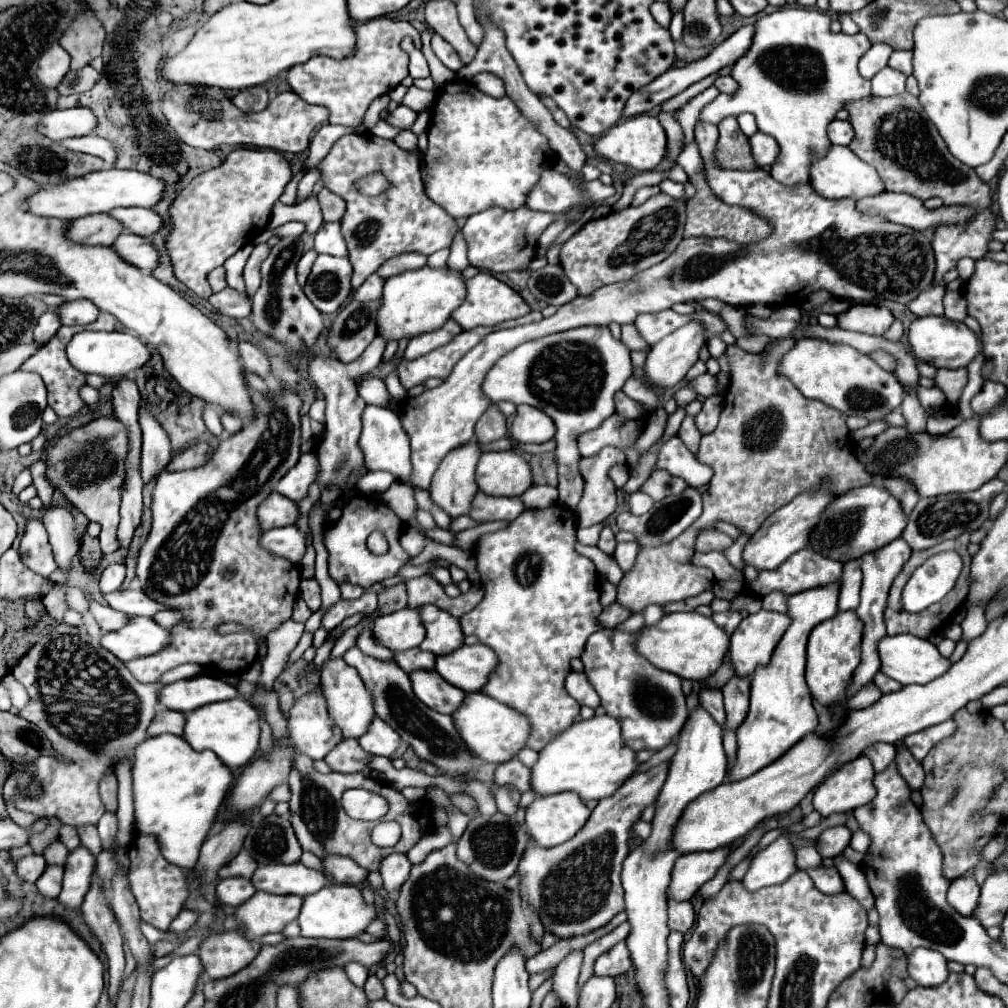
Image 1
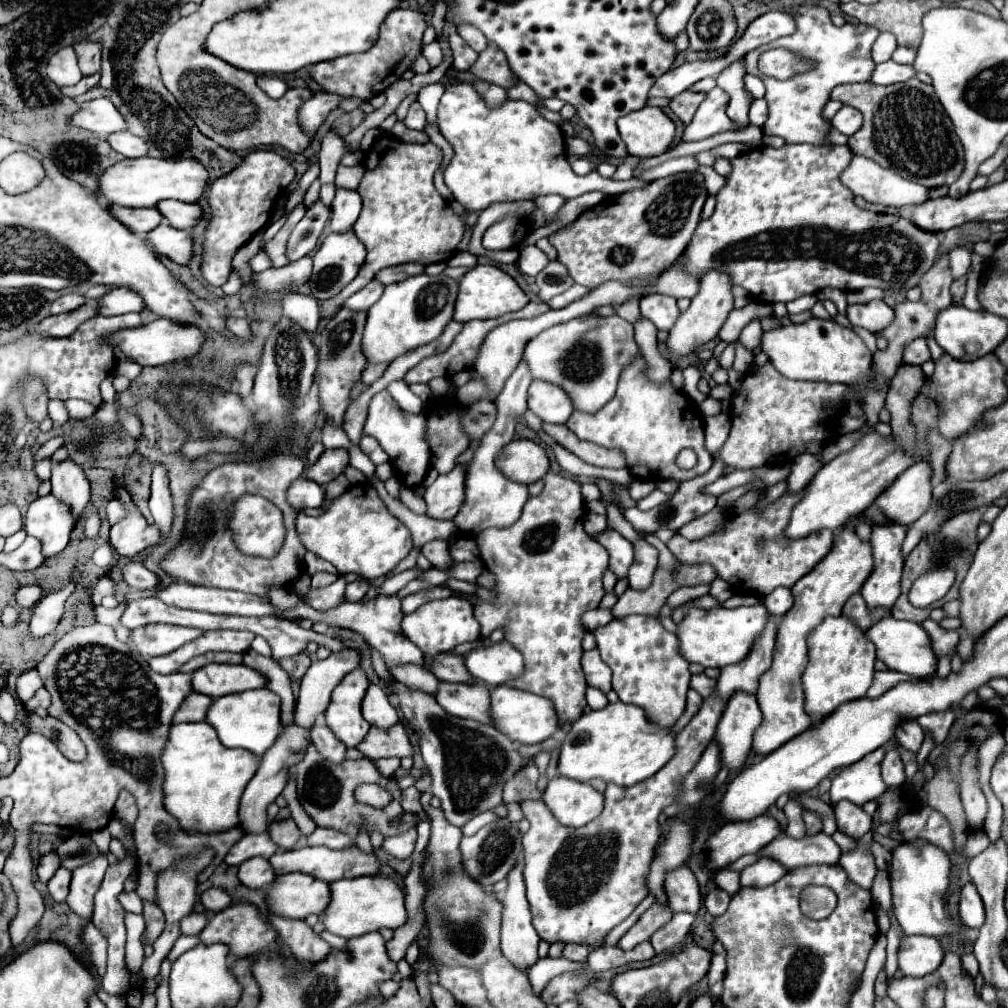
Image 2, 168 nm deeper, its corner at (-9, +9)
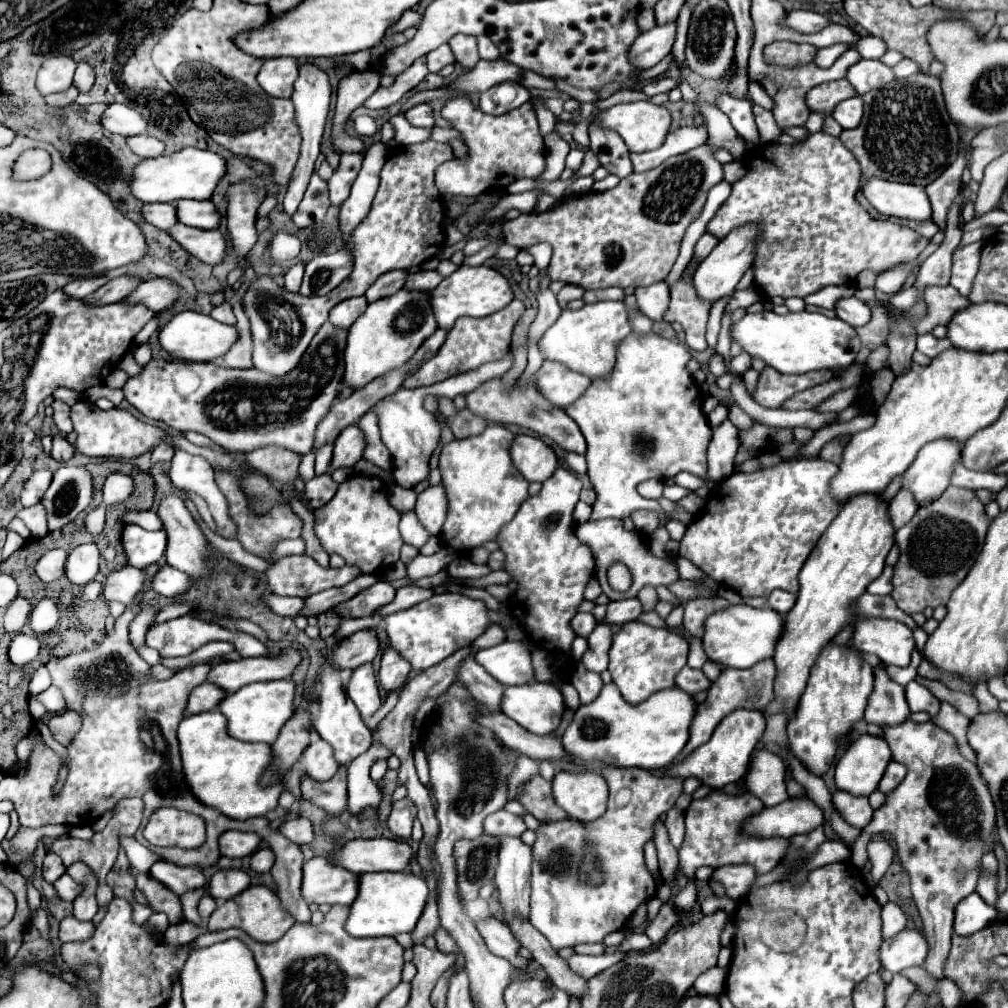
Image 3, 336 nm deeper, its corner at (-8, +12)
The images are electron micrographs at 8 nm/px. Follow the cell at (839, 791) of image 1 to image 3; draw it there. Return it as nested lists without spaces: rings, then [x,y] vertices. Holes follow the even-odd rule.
[[[862,733],[850,743],[836,763],[836,787],[854,795],[870,795],[892,761],[892,751],[882,737]]]

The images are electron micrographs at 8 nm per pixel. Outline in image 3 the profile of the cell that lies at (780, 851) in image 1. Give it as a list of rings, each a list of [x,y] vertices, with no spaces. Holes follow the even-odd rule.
[[[720,867],[710,877],[710,881],[722,883],[726,889],[726,895],[732,899],[740,899],[742,895],[746,895],[754,879],[756,875],[754,871],[750,871],[750,867]]]

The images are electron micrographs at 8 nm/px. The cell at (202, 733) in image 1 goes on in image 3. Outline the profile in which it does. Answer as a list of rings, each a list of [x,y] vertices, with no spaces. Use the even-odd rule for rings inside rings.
[[[292,679],[280,681],[262,681],[242,687],[240,691],[228,695],[218,709],[228,719],[228,731],[232,737],[240,741],[258,741],[258,743],[274,743],[284,723],[294,715],[294,697],[296,687]]]

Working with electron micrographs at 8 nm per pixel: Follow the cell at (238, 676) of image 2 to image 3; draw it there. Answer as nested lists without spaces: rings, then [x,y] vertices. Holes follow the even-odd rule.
[[[292,647],[284,649],[276,657],[250,657],[240,661],[224,661],[218,665],[212,665],[212,671],[208,675],[208,681],[222,687],[226,693],[236,693],[248,683],[254,681],[274,681],[274,679],[286,679],[294,673],[298,663],[302,661],[300,653]]]

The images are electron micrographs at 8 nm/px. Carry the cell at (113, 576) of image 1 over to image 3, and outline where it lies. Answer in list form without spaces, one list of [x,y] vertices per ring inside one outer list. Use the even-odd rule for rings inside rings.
[[[164,567],[156,573],[154,577],[154,591],[164,595],[164,597],[178,597],[184,595],[192,587],[190,575],[174,569],[174,567]]]

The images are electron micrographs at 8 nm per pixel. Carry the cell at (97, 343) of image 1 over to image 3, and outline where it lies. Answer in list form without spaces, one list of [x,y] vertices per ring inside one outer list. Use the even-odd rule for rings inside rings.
[[[196,311],[176,313],[170,323],[160,329],[160,345],[178,361],[202,361],[210,363],[220,359],[238,339],[238,329],[234,325],[220,323],[210,315],[202,315]]]

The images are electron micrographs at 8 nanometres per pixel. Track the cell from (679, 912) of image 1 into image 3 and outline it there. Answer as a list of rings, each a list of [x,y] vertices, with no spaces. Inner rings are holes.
[[[662,821],[654,823],[654,845],[658,849],[658,861],[660,861],[660,875],[662,881],[668,883],[670,887],[674,883],[670,883],[670,879],[676,877],[676,869],[678,869],[678,849],[670,843],[668,839],[668,831],[664,827]]]

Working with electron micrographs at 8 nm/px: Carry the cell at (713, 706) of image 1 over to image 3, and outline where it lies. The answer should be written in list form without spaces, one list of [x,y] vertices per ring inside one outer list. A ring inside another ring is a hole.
[[[684,667],[678,675],[676,675],[676,679],[674,679],[674,683],[680,687],[680,689],[684,689],[684,691],[688,691],[688,693],[700,693],[700,691],[706,691],[708,687],[710,687],[710,681],[706,679],[706,675],[700,671],[700,669],[692,669],[692,667]]]

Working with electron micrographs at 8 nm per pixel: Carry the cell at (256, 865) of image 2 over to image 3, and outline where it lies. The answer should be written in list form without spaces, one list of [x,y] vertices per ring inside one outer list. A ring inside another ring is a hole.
[[[260,847],[254,855],[252,855],[252,861],[250,861],[250,867],[252,871],[256,873],[266,873],[270,871],[274,865],[274,853],[270,851],[270,847]]]

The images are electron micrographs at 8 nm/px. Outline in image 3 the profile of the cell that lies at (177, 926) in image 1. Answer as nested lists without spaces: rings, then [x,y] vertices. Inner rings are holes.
[[[244,869],[218,871],[218,873],[214,873],[214,877],[208,883],[210,895],[218,901],[230,899],[230,897],[238,895],[240,891],[244,891],[246,887],[250,887],[250,875]]]

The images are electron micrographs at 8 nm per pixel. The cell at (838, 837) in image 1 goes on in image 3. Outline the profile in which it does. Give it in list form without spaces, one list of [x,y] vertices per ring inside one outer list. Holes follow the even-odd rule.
[[[836,791],[832,795],[832,801],[834,801],[836,809],[840,811],[840,815],[846,823],[850,823],[850,825],[852,823],[864,823],[864,825],[852,825],[852,827],[864,829],[872,821],[874,809],[870,807],[868,797],[852,795],[852,793],[846,793],[846,791]]]

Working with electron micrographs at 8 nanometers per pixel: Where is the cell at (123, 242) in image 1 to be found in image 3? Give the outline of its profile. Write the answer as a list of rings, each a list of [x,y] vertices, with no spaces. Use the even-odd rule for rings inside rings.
[[[178,223],[170,229],[170,235],[188,253],[192,253],[194,257],[198,257],[204,263],[218,265],[226,257],[228,241],[226,241],[224,233],[220,233],[220,231],[204,231],[204,229],[196,229],[196,227],[188,227],[188,225]]]

